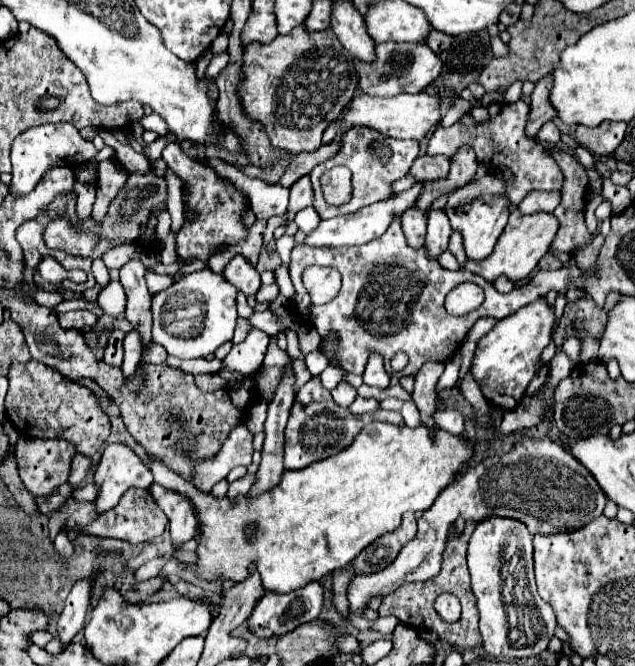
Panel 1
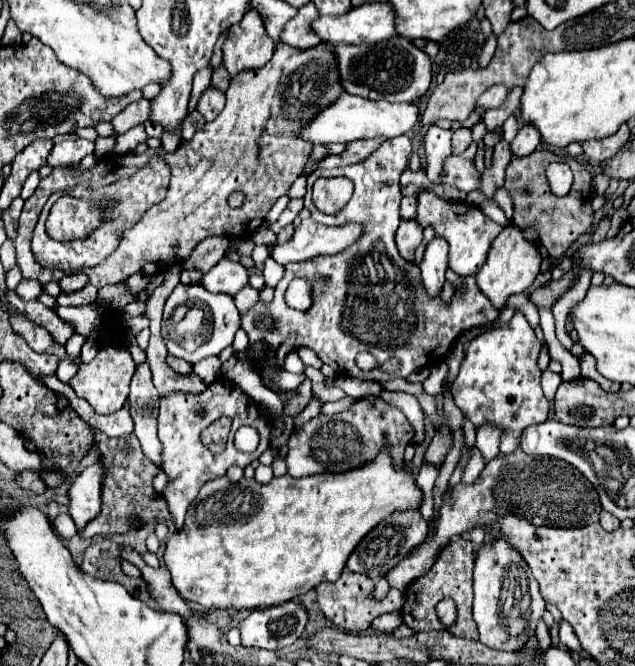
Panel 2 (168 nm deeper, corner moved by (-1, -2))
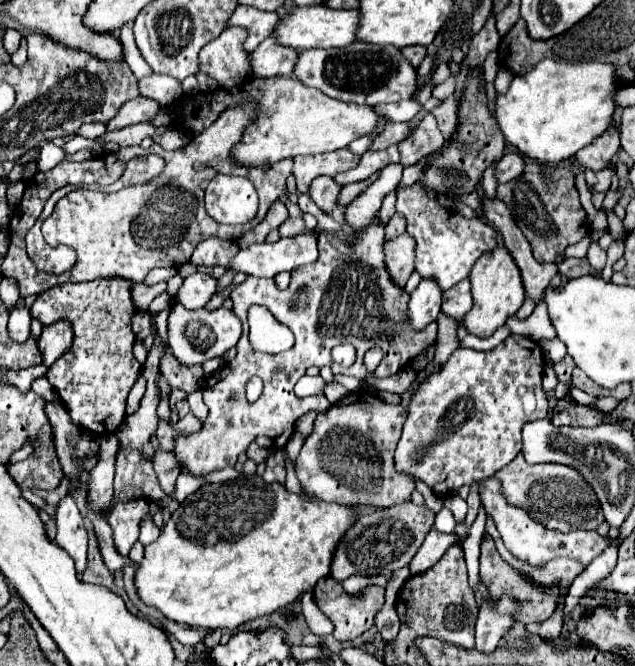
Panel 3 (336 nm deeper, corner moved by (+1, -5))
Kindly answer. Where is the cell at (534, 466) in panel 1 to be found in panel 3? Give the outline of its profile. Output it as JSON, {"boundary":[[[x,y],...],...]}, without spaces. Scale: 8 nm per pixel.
{"boundary":[[[516,456],[508,468],[502,468],[496,474],[502,482],[504,498],[528,512],[534,520],[540,520],[546,528],[558,530],[558,532],[572,532],[572,530],[596,530],[604,522],[604,514],[600,508],[600,502],[596,498],[596,492],[592,486],[582,478],[582,474],[570,466],[564,464],[526,464],[524,456]]]}

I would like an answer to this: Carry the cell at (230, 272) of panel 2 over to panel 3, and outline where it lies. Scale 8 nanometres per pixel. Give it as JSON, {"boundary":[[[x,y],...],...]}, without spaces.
{"boundary":[[[192,274],[184,280],[184,284],[180,286],[176,300],[188,308],[188,310],[198,310],[204,308],[204,304],[214,296],[216,292],[216,280],[208,274]]]}

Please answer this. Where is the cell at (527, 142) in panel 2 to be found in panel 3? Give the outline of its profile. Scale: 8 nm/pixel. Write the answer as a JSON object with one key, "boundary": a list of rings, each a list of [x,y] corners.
{"boundary":[[[516,152],[504,154],[504,158],[496,164],[496,170],[494,170],[496,184],[506,184],[506,182],[518,178],[522,170],[524,170],[524,158],[522,156],[516,156]]]}

